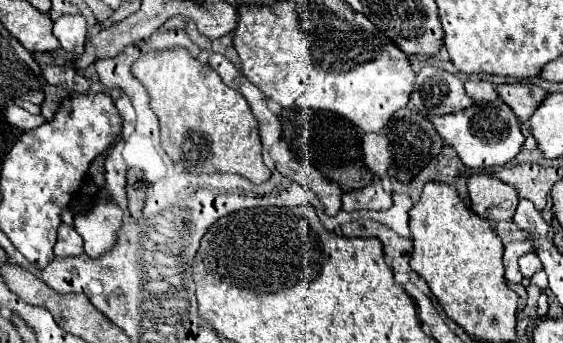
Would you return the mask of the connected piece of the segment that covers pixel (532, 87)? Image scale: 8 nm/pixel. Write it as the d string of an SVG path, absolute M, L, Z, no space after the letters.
M498 84L496 92L502 98L502 102L512 108L516 118L520 118L520 122L528 122L532 110L536 110L540 98L544 98L546 94L536 84Z

